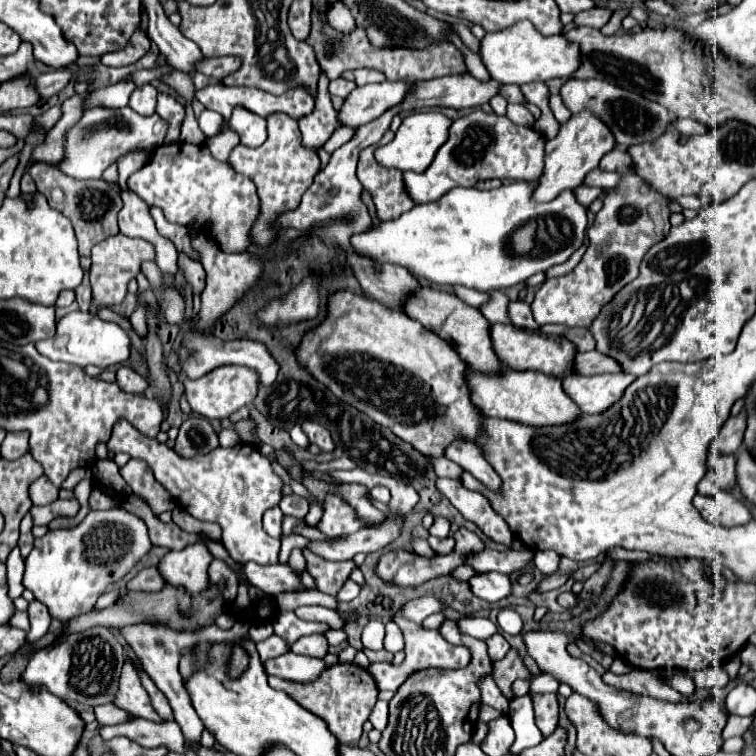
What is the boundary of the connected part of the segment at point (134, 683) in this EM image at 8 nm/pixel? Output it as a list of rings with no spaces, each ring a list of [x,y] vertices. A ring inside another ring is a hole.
[[[129,661],[123,665],[123,673],[119,679],[119,691],[117,691],[117,697],[113,703],[136,717],[163,722],[162,718],[152,708],[151,699],[149,699],[147,691],[143,689],[135,667]]]

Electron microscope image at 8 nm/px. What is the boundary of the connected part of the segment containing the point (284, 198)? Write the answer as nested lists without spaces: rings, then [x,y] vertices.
[[[271,115],[271,119],[267,119],[267,131],[269,131],[269,137],[261,147],[251,149],[251,147],[237,145],[229,157],[231,167],[247,175],[257,187],[257,193],[261,199],[261,211],[251,229],[253,231],[251,237],[253,237],[253,245],[259,245],[259,247],[273,245],[273,241],[279,237],[279,227],[273,223],[277,223],[277,217],[281,213],[293,211],[299,207],[301,195],[313,183],[313,177],[321,167],[317,151],[303,147],[299,125],[289,115]]]

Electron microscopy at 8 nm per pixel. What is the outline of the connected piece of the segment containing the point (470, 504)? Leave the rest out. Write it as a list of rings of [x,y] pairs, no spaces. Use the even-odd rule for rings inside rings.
[[[437,479],[435,481],[441,495],[445,495],[455,509],[469,521],[473,521],[491,541],[501,543],[505,547],[513,547],[513,535],[501,515],[495,515],[487,499],[475,491],[467,491],[457,479]]]

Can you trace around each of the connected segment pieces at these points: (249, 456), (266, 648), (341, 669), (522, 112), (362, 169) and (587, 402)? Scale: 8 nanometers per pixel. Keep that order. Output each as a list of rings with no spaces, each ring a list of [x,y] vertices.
[[[119,421],[107,443],[113,453],[129,453],[135,459],[143,459],[155,473],[155,479],[181,503],[181,507],[199,521],[219,523],[223,529],[223,545],[237,563],[275,563],[279,545],[271,539],[263,527],[263,513],[283,499],[283,481],[273,471],[271,463],[257,451],[255,445],[239,443],[235,447],[217,447],[207,455],[197,455],[185,459],[177,455],[171,447],[157,443],[157,439],[147,439],[127,421]]]
[[[273,633],[265,641],[257,643],[257,651],[261,655],[261,661],[267,661],[267,659],[273,659],[273,657],[279,657],[279,655],[287,653],[289,651],[289,643]]]
[[[335,663],[327,667],[319,679],[309,683],[295,683],[279,677],[269,677],[269,685],[273,689],[281,689],[291,695],[301,707],[309,709],[317,717],[321,717],[339,743],[357,743],[363,733],[363,723],[369,719],[373,705],[377,703],[377,685],[371,679],[369,671],[355,663]]]
[[[509,103],[509,107],[507,107],[507,117],[509,117],[513,123],[517,123],[517,125],[527,125],[527,127],[531,127],[531,125],[535,123],[533,115],[527,111],[525,105],[513,105],[513,103]]]
[[[387,131],[383,139],[359,153],[359,165],[357,165],[357,179],[361,185],[371,193],[377,217],[381,221],[397,219],[401,213],[415,207],[415,201],[409,197],[405,183],[403,183],[403,171],[387,169],[379,165],[373,157],[373,151],[379,145],[385,145],[393,139],[393,131]]]
[[[601,373],[601,375],[569,375],[563,379],[563,391],[577,403],[583,413],[599,413],[611,407],[619,395],[635,381],[633,375]]]

